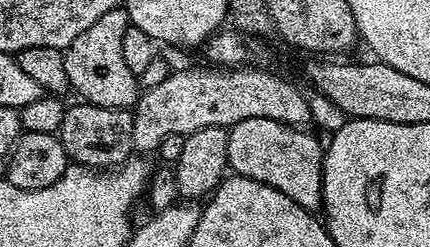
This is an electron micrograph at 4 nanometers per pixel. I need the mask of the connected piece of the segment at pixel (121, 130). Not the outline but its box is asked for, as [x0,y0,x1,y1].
[58,104,135,171]

